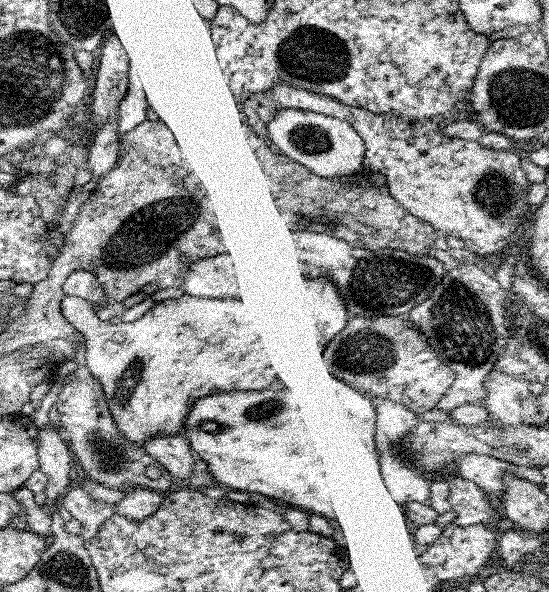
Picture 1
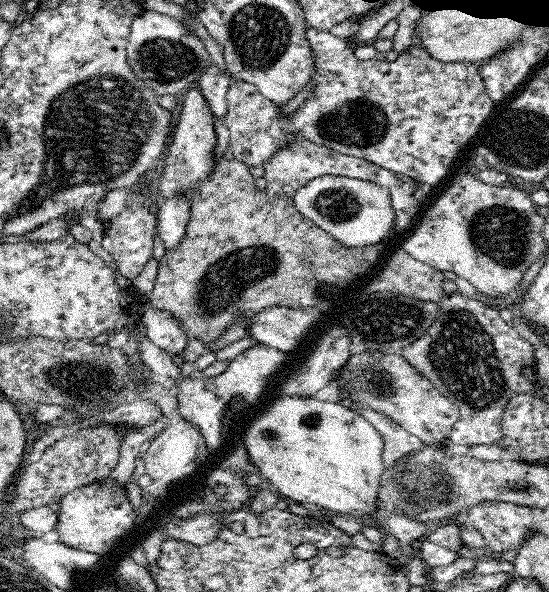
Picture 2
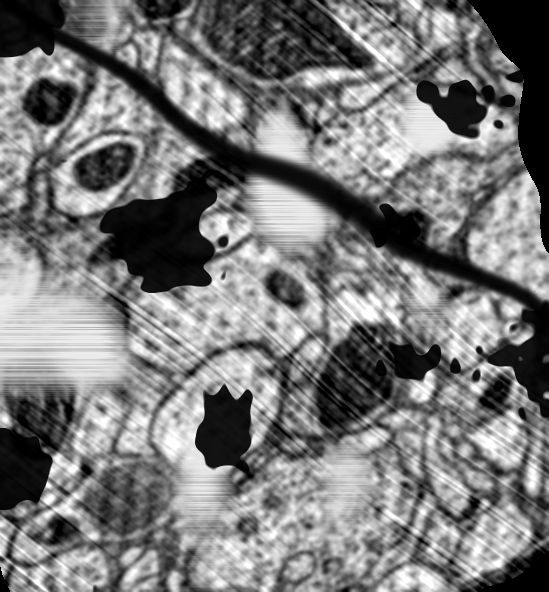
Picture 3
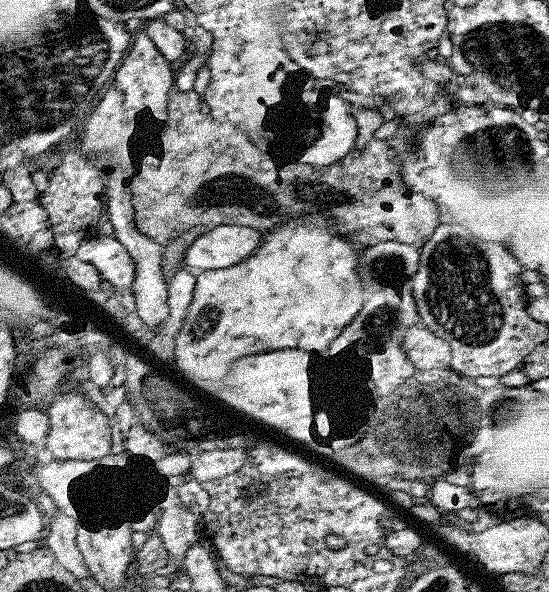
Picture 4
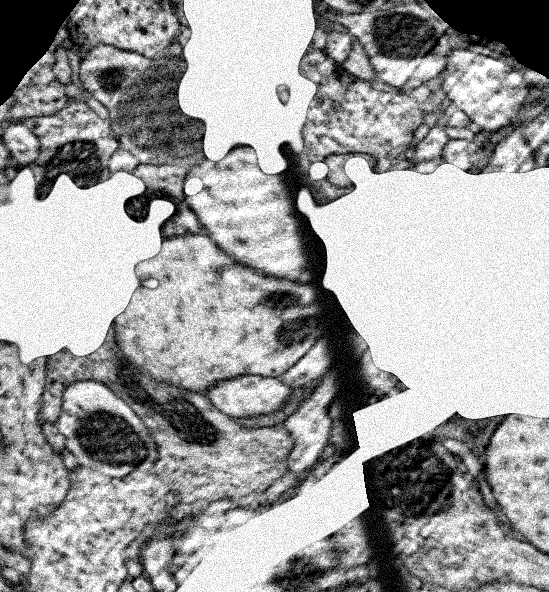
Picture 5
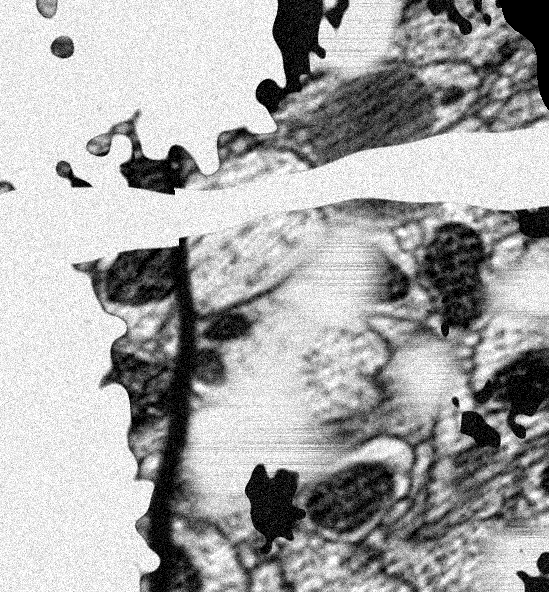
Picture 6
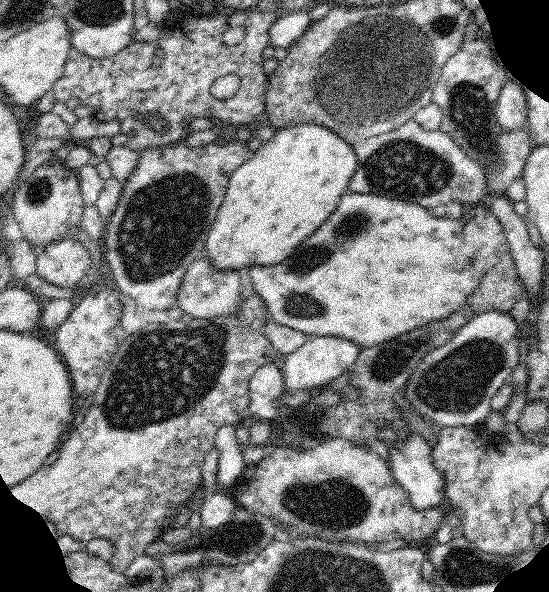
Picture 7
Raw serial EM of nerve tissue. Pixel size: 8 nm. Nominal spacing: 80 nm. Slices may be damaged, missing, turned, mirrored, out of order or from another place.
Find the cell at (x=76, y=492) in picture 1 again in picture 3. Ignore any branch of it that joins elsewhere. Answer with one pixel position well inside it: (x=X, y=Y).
(x=409, y=442)

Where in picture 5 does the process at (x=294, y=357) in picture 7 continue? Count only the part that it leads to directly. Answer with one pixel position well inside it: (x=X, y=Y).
(x=245, y=396)

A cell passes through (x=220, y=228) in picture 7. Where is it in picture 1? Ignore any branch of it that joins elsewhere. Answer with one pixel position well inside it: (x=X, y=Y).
(x=277, y=443)

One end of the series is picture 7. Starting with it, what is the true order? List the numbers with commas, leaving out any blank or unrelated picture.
7, 6, 5, 4, 3, 2, 1

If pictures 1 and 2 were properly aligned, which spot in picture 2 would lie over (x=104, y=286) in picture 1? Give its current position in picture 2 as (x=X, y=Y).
(x=186, y=339)

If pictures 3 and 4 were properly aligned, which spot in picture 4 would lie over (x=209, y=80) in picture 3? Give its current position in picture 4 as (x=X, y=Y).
(x=120, y=90)

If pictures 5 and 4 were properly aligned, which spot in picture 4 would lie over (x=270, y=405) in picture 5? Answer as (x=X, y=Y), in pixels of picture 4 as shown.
(x=188, y=247)

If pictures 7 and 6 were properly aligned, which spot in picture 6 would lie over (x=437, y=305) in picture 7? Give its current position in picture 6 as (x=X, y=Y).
(x=345, y=414)

